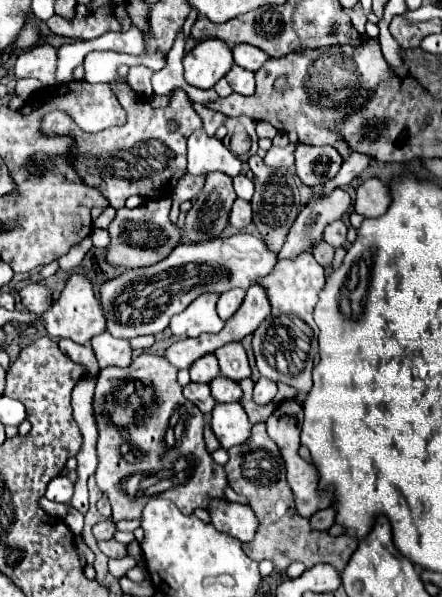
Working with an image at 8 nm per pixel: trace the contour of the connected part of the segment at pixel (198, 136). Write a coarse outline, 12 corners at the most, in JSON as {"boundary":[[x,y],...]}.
{"boundary":[[203,129],[189,137],[191,175],[223,171],[235,177],[241,161]]}

